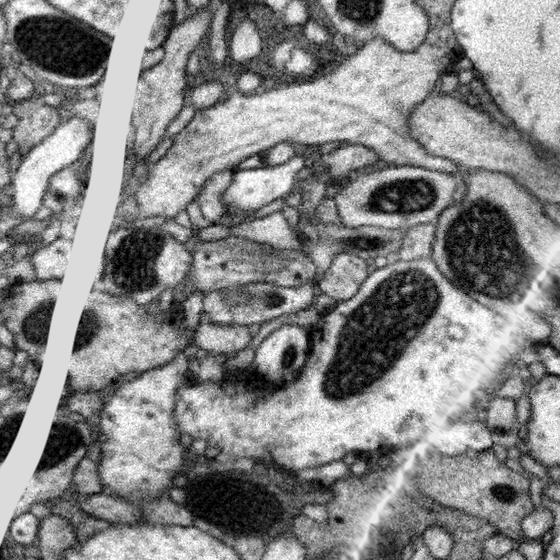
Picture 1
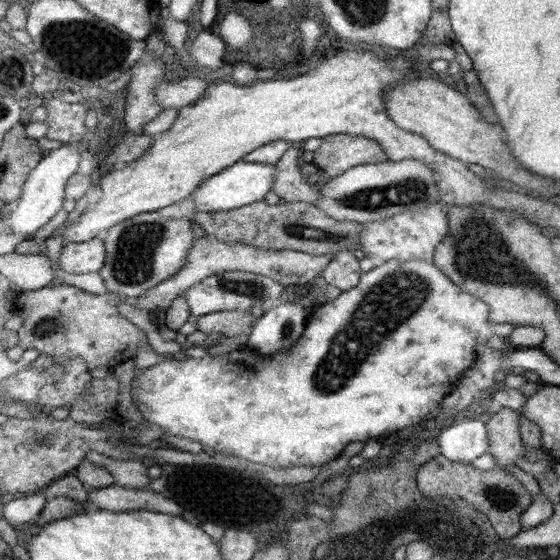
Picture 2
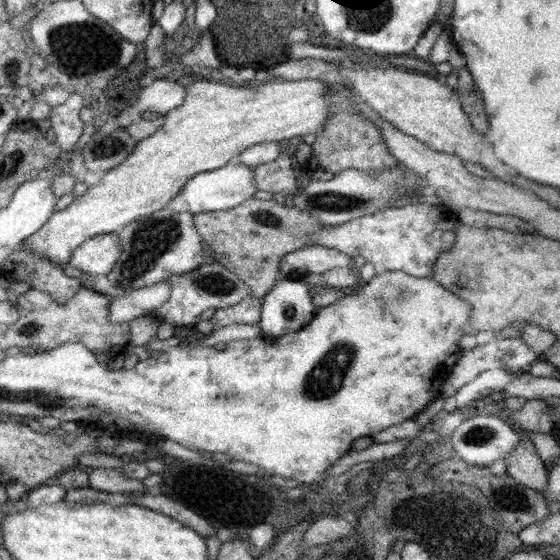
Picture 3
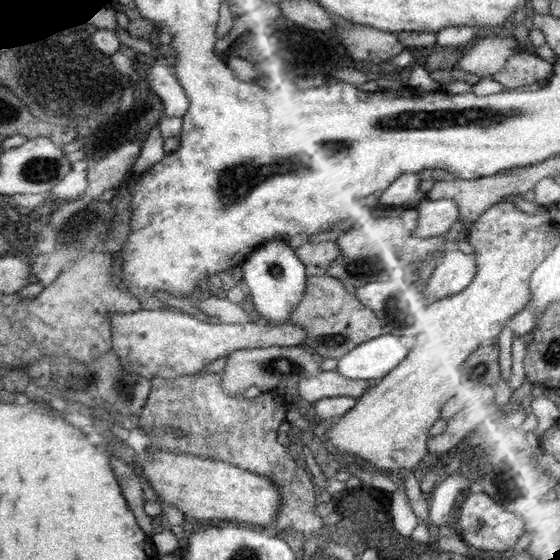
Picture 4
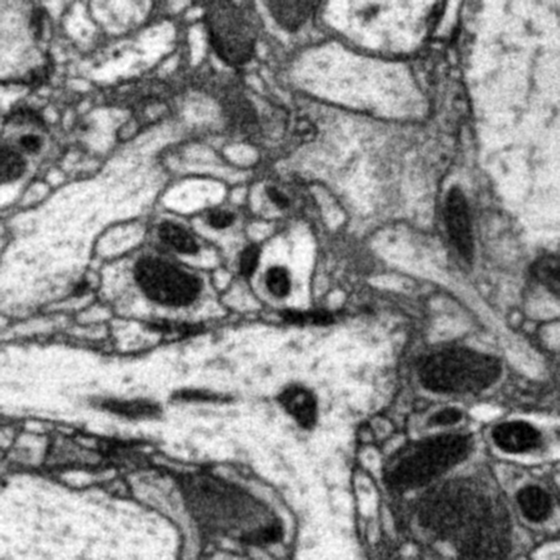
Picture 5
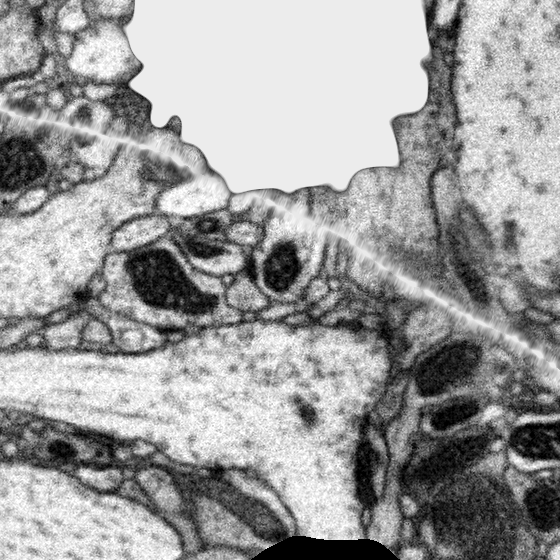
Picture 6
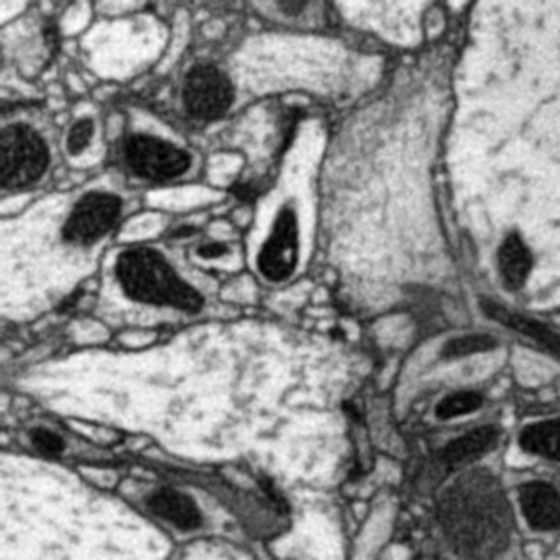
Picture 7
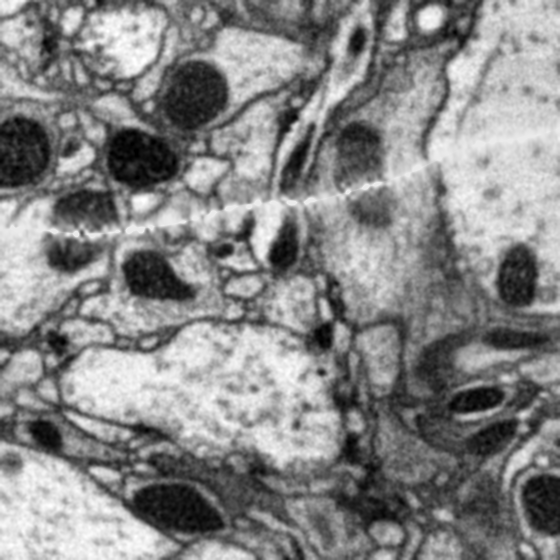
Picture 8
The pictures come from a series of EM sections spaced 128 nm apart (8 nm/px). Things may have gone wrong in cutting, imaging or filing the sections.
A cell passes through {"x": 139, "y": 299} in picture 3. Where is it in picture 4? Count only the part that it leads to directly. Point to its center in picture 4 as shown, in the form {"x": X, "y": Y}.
{"x": 435, "y": 217}

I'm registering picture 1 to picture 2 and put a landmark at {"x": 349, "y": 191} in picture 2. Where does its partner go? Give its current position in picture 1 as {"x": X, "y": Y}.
{"x": 350, "y": 199}

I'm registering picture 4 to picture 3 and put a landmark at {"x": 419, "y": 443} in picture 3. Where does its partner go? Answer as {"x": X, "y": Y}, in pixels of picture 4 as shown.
{"x": 118, "y": 150}

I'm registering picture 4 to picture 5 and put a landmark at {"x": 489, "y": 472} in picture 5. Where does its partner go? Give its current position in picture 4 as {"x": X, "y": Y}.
{"x": 44, "y": 133}

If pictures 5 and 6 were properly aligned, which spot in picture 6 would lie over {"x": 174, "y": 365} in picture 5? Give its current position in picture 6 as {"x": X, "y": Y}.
{"x": 180, "y": 367}

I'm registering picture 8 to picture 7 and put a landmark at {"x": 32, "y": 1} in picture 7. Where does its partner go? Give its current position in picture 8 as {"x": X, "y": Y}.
{"x": 27, "y": 2}

